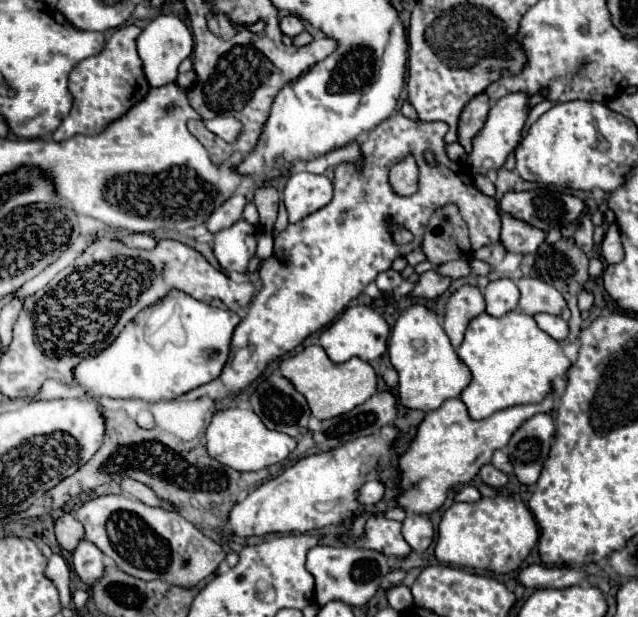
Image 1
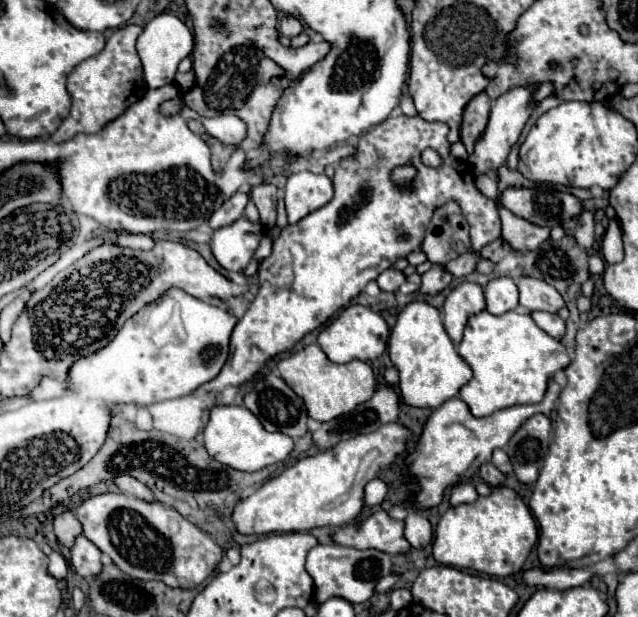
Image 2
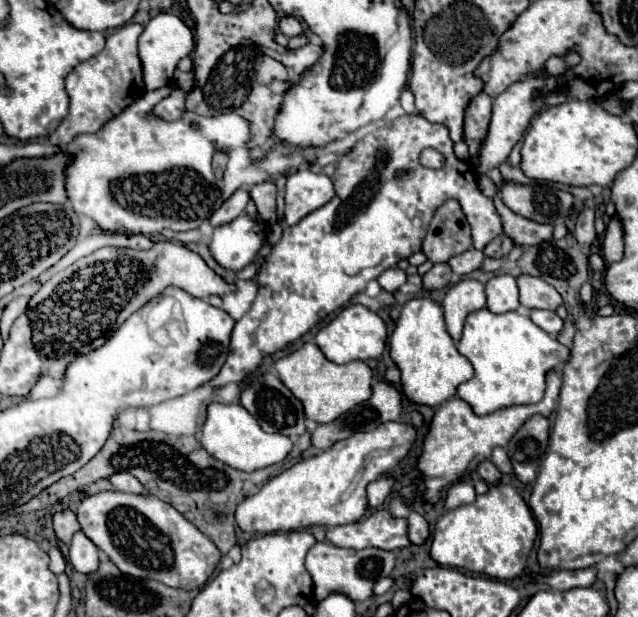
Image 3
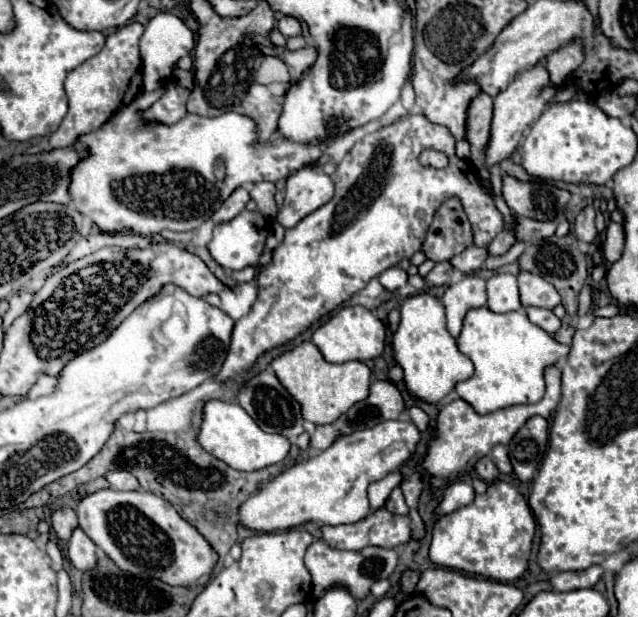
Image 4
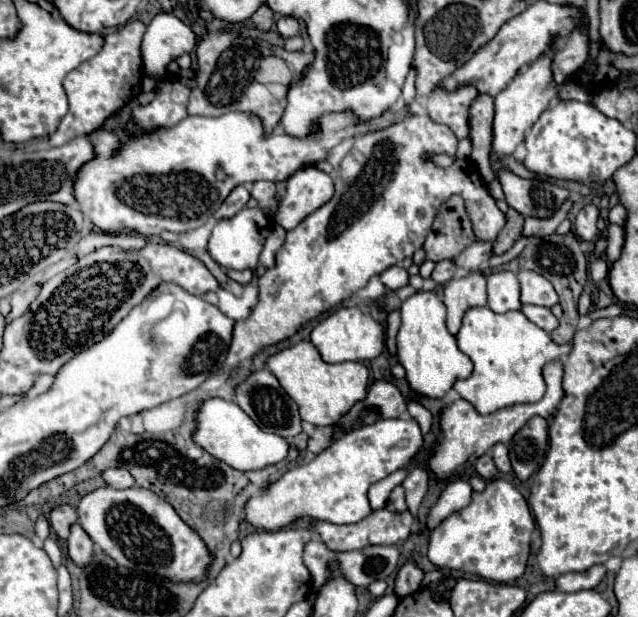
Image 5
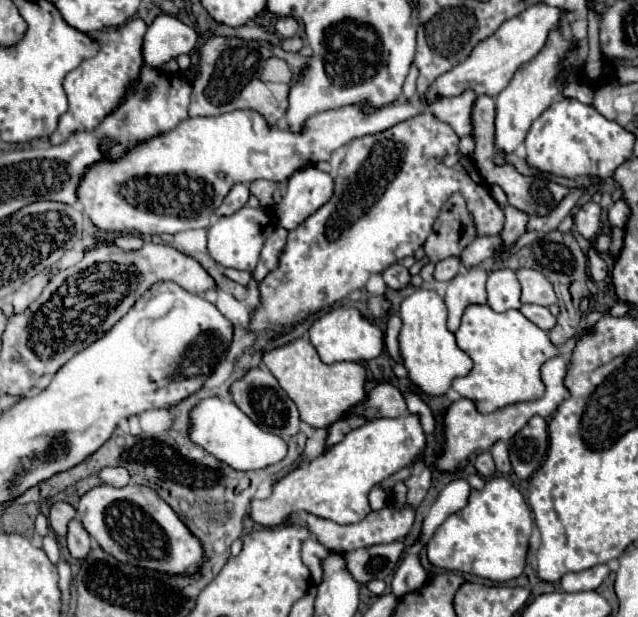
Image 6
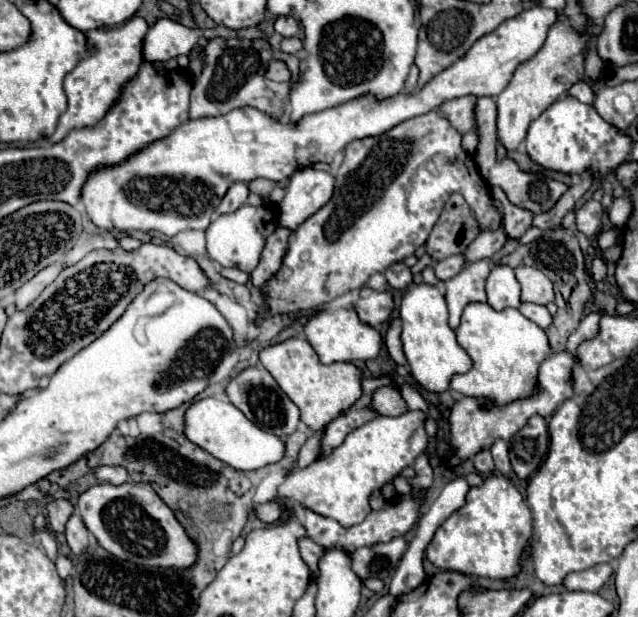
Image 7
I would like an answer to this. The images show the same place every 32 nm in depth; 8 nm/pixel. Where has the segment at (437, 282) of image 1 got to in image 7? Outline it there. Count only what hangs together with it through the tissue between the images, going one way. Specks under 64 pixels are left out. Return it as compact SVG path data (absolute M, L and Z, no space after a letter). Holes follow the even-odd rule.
M450 256L450 258L444 258L440 262L436 262L434 270L436 270L436 278L438 280L450 280L452 276L456 276L460 272L460 268L464 266L464 256Z

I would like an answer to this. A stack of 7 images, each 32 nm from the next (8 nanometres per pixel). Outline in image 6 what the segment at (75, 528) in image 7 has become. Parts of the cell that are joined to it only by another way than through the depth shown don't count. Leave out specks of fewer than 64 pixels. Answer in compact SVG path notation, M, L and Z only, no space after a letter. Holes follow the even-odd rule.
M74 518L72 524L68 524L66 540L68 540L68 550L70 550L72 558L78 562L84 562L92 550L92 540L78 518Z

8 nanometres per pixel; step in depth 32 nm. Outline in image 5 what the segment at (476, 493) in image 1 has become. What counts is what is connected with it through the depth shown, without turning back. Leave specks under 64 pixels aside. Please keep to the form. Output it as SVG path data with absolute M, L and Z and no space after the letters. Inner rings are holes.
M466 480L450 482L442 492L438 504L430 510L428 526L434 528L436 524L440 524L440 520L444 520L444 516L450 516L452 512L468 506L470 502L472 502L472 486Z

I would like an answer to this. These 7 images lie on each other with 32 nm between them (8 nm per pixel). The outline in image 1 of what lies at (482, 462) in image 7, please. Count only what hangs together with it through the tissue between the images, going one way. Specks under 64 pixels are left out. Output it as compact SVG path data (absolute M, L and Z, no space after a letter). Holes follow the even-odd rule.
M486 464L482 470L480 470L480 478L482 478L482 482L484 484L488 484L488 486L492 486L492 488L506 488L506 484L508 484L508 476L506 474L502 474L500 470L496 470L492 464Z

